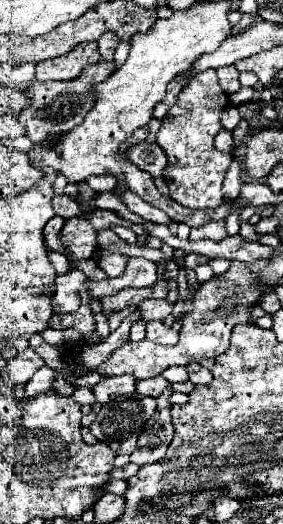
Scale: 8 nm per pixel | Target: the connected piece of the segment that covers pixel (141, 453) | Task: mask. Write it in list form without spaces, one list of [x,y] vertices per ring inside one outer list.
[[[168,388],[158,398],[158,408],[152,418],[144,424],[144,430],[138,438],[138,448],[130,454],[130,462],[144,466],[160,462],[166,456],[166,448],[174,436],[170,415],[172,404],[169,402],[171,394],[172,390]]]

